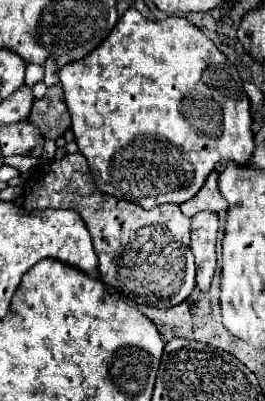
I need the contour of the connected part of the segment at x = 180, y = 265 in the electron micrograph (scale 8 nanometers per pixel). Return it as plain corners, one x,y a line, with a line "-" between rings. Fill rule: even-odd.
80,152
40,164
24,184
24,208
76,210
92,234
102,282
112,292
138,304
170,308
184,302
196,286
194,254
190,252
190,218
180,212
180,206
162,204
144,210
134,202
102,194
96,190
86,158

